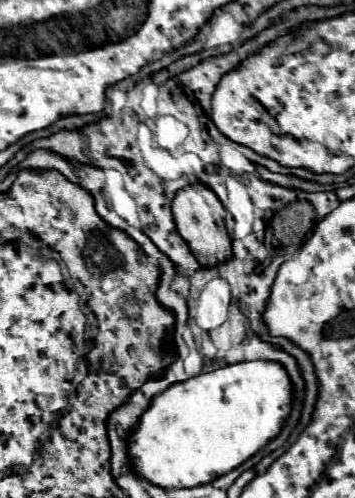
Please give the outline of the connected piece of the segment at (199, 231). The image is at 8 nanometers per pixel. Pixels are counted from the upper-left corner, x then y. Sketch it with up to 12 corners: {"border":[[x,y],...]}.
{"border":[[209,186],[181,188],[171,210],[203,266],[231,258],[225,208]]}

